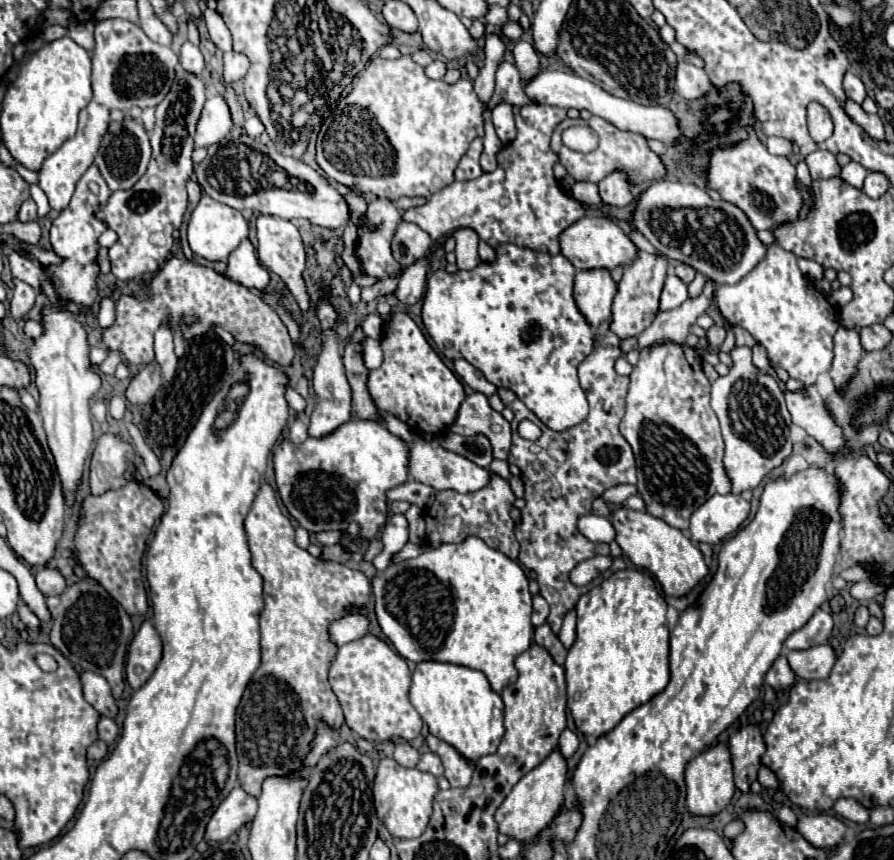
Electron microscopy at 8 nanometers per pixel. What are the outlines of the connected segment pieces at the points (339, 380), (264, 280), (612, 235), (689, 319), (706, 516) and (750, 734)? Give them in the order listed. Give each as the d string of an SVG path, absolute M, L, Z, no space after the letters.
M323 296L319 308L317 308L317 316L323 324L323 350L319 354L317 366L313 370L313 388L315 394L319 398L313 414L311 414L311 422L309 422L309 436L313 438L325 438L327 434L333 434L343 422L347 422L351 418L351 388L349 382L345 378L345 370L343 370L343 360L341 360L341 352L339 352L339 342L335 332L331 330L331 326L337 320L337 314L333 310L333 306L327 302L327 298Z
M245 238L237 250L231 252L229 260L227 260L227 272L225 276L229 276L231 280L247 286L247 288L267 288L271 282L271 276L265 268L259 266L257 262L257 252L251 244L249 238Z
M583 216L577 222L573 222L563 234L559 236L561 242L561 254L579 270L589 270L589 268L609 268L613 270L615 266L627 266L635 260L637 248L635 244L627 238L627 234L609 218L595 218L595 216Z
M707 280L705 288L699 296L687 298L675 310L659 312L655 322L647 330L643 330L643 334L639 334L639 348L651 346L655 342L665 342L665 340L683 342L687 338L687 332L691 330L691 324L695 322L695 318L705 314L707 308L713 304L715 290L717 290L717 282Z
M713 494L691 514L691 540L719 544L733 536L749 516L749 502L739 494Z
M745 726L735 732L727 742L735 786L741 792L747 792L751 782L757 778L757 770L761 766L761 754L765 752L765 744L757 726Z

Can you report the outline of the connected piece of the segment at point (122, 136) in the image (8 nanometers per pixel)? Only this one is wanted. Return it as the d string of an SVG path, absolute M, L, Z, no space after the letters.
M125 116L121 122L111 122L109 124L107 134L103 136L99 154L95 156L95 164L97 164L101 176L105 178L111 192L131 188L145 174L149 160L151 160L149 134L147 134L143 122L139 122L131 116Z

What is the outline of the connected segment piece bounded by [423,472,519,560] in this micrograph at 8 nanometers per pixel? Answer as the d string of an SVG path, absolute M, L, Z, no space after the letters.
M491 472L491 480L485 488L471 492L471 494L459 494L455 490L441 490L429 510L425 510L423 518L427 522L427 544L437 548L445 542L461 542L463 536L479 536L487 546L501 550L511 560L517 560L519 544L513 538L513 520L509 516L509 510L513 508L515 494L505 478Z

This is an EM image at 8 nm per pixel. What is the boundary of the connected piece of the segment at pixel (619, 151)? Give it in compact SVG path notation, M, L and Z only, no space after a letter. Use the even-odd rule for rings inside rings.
M591 116L587 122L585 120L563 120L555 132L553 132L553 138L551 138L551 150L559 156L559 162L565 166L565 170L569 172L569 176L573 176L575 180L587 180L587 182L599 182L603 180L607 174L611 174L613 170L627 170L629 172L629 180L633 184L641 184L641 182L651 182L651 180L659 180L665 176L665 166L661 162L661 158L649 150L647 142L643 136L639 134L631 134L631 132L625 132L625 130L619 130L617 126L611 126L611 122L603 122L603 118L599 116ZM575 124L587 124L591 126L597 134L599 134L599 148L589 152L589 154L581 154L581 152L575 152L571 148L567 148L561 140L561 134L565 128L569 126L575 126Z

